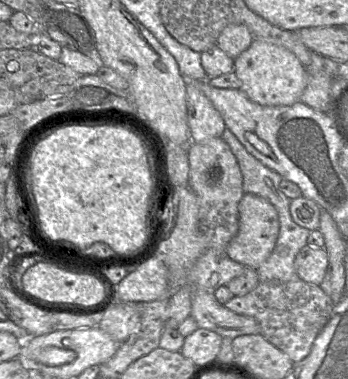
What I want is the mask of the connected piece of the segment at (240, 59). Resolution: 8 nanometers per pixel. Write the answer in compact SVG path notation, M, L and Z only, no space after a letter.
M259 39L234 59L240 90L252 101L265 106L289 106L300 101L307 85L307 71L300 60L283 46Z

